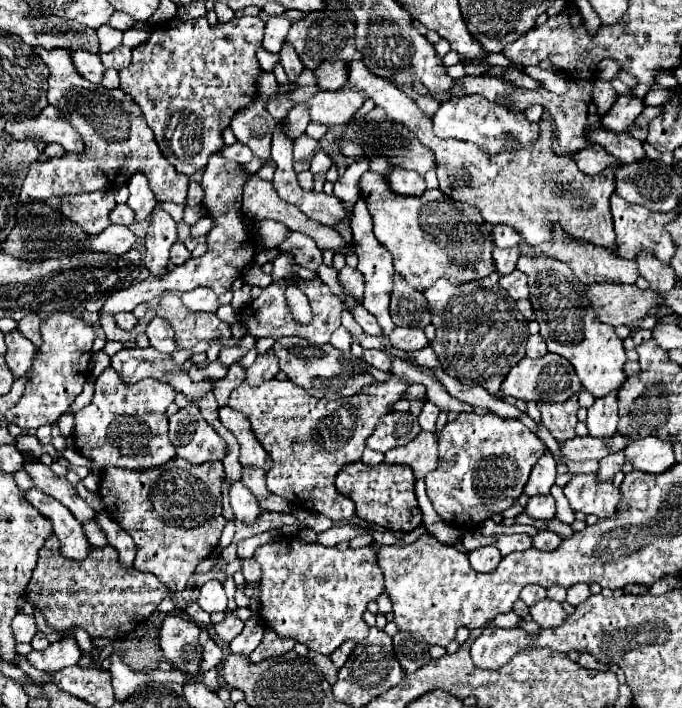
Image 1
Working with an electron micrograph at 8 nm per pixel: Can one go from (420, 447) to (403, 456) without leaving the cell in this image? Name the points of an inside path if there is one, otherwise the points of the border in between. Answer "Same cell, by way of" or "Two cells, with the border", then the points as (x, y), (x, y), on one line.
Same cell, by way of (412, 454)

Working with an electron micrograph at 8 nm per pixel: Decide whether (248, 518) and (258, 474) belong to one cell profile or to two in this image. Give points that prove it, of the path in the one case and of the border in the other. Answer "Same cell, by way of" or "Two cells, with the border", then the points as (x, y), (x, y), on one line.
Two cells, with the border (241, 480), (241, 482), (243, 482), (243, 484), (248, 489), (250, 489), (250, 491), (252, 491), (252, 493), (256, 496), (256, 499), (259, 500)

